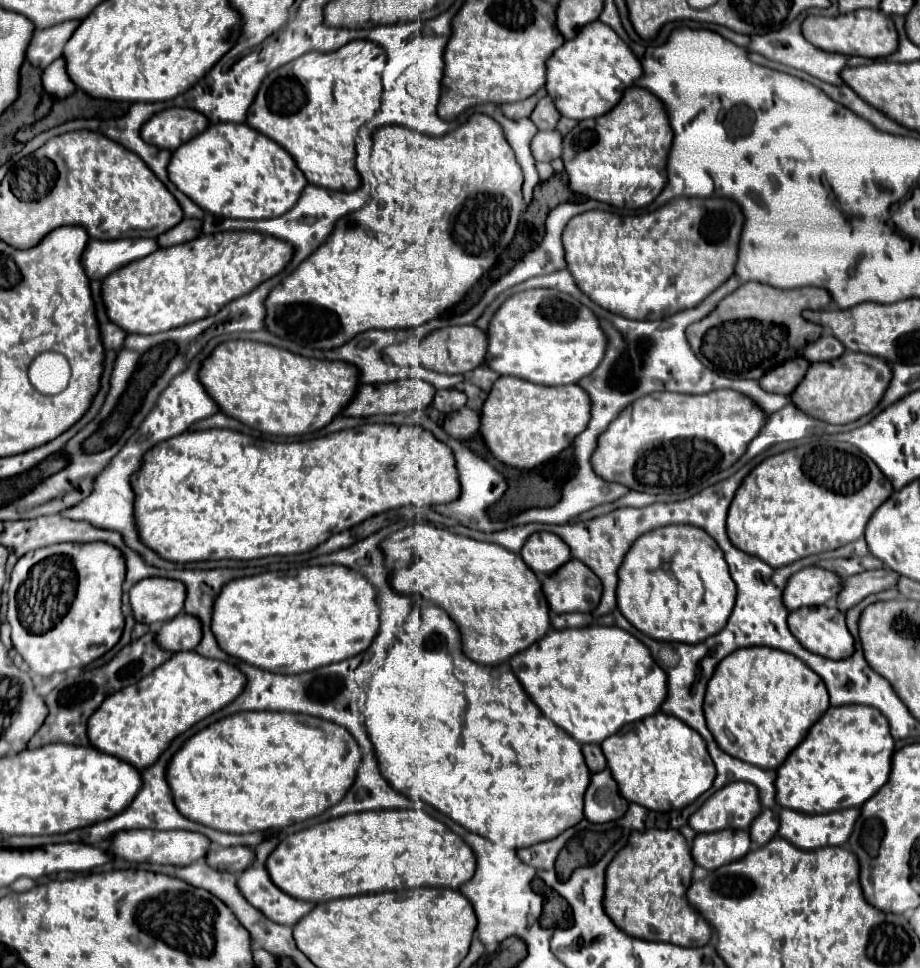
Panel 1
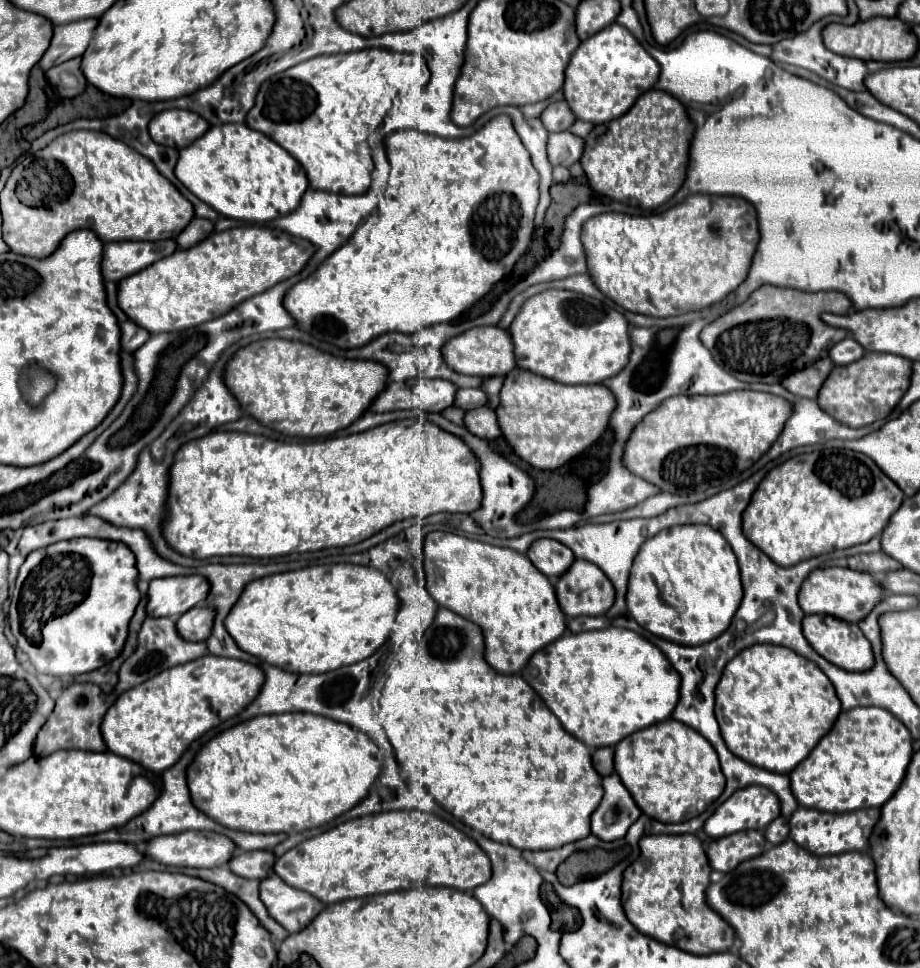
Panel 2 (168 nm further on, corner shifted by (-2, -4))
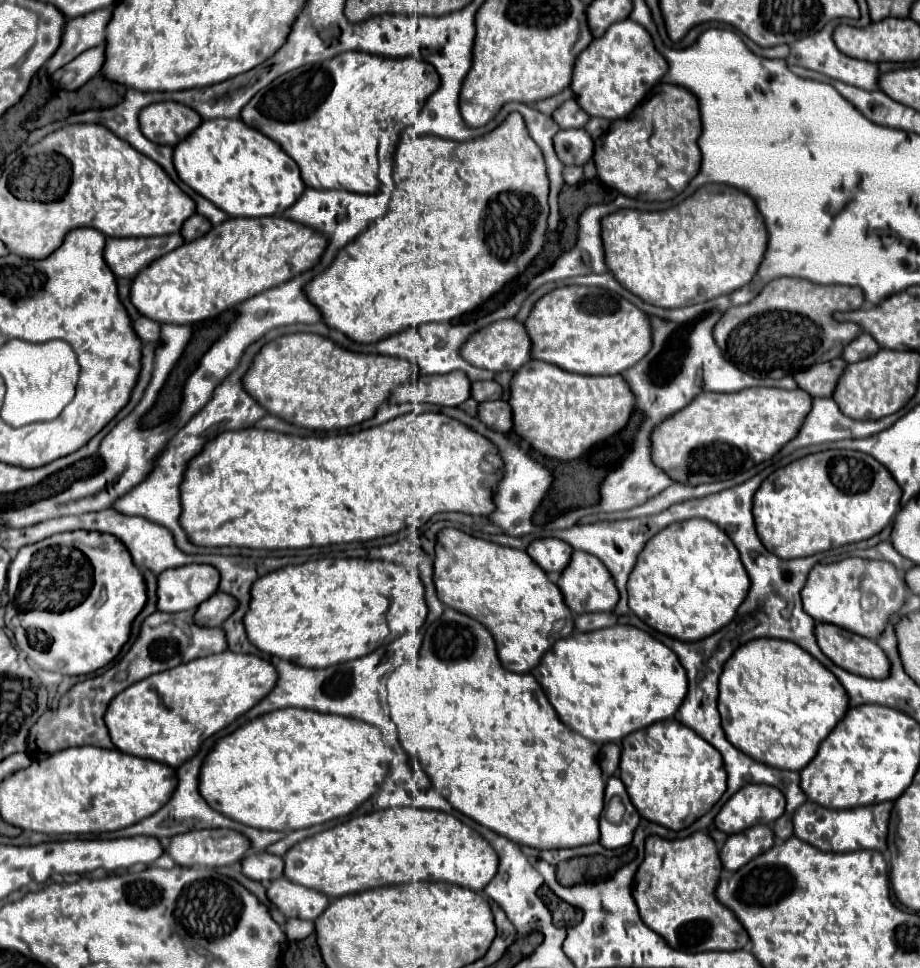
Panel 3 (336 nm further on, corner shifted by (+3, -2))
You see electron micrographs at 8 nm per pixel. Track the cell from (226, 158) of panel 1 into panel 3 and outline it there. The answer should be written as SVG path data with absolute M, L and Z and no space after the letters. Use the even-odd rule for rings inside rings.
M241 119L203 121L187 139L183 139L183 143L175 145L173 165L185 185L189 185L193 191L209 199L231 217L267 217L277 213L283 215L283 211L291 207L305 191L297 163L273 139L253 127L247 127Z

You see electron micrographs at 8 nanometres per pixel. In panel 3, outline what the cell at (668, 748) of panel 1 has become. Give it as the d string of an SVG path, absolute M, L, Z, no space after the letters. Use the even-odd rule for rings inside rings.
M675 719L653 723L623 739L621 781L641 817L667 829L681 831L705 815L725 793L723 757L695 731Z

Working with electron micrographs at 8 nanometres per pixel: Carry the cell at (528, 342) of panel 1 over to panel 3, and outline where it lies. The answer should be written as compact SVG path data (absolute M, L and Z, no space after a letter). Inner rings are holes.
M559 287L551 293L543 295L529 319L525 321L525 327L529 331L529 337L533 341L533 359L553 363L565 371L581 373L581 375L617 375L627 371L627 367L633 367L639 363L653 347L653 329L651 329L651 317L635 307L631 301L609 293L601 287Z

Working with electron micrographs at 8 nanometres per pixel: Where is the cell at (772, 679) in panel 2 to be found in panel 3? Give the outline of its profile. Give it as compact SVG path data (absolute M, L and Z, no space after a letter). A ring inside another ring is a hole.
M755 639L741 645L719 679L719 713L727 739L775 769L801 771L847 709L849 695L839 679L793 641Z

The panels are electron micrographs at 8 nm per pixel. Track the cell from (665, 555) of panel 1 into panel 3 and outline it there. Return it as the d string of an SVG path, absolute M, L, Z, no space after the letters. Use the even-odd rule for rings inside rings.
M703 519L659 531L641 551L629 577L629 607L649 627L681 641L699 641L725 627L749 593L751 581L731 537Z

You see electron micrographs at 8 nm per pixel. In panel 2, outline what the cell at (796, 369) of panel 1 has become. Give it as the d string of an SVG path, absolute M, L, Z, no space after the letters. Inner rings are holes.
M820 359L820 361L814 361L812 365L796 371L796 373L784 377L784 381L780 381L780 383L792 395L806 397L806 399L816 399L818 389L822 385L822 381L828 377L830 369L832 369L832 361L830 359Z

